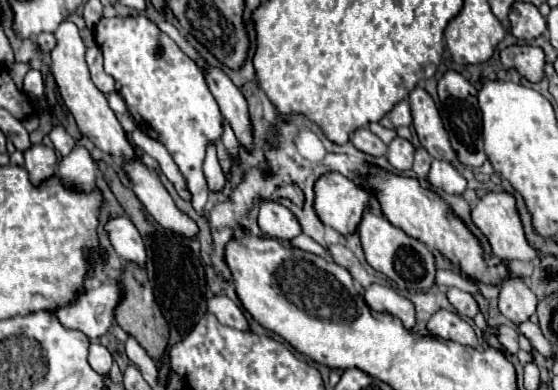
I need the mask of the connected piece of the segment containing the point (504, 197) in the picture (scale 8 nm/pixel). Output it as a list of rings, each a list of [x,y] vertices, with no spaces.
[[[486,193],[478,199],[478,203],[472,207],[470,211],[472,223],[482,231],[482,235],[486,235],[490,247],[492,247],[492,255],[496,255],[502,261],[508,259],[520,259],[520,261],[530,261],[536,257],[536,251],[528,245],[524,231],[522,231],[522,223],[520,217],[516,213],[516,203],[512,199],[512,195],[508,193]]]

